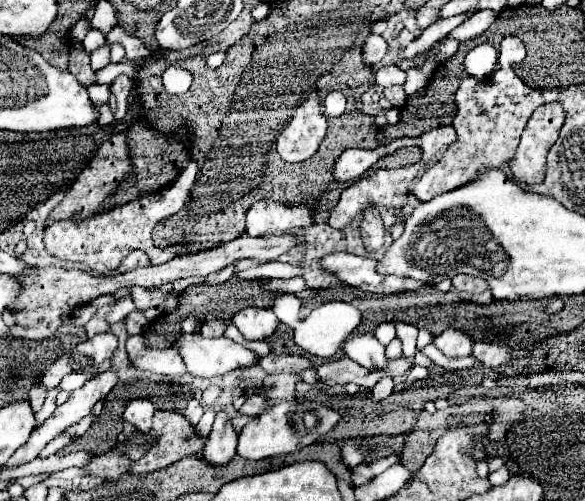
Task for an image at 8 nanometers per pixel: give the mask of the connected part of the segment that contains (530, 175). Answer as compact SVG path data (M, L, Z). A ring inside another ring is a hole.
M559 103L539 107L521 137L521 143L509 163L513 175L521 183L541 183L547 169L547 153L555 145L565 123L565 111Z

